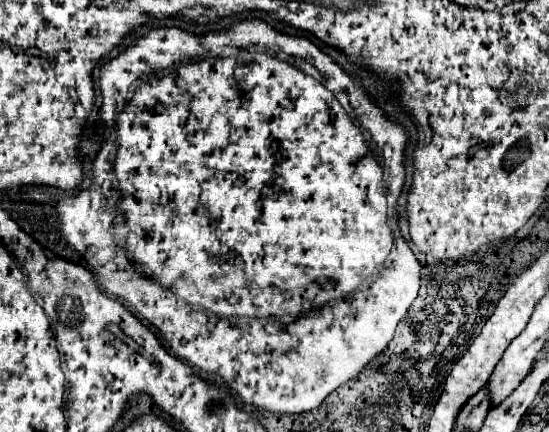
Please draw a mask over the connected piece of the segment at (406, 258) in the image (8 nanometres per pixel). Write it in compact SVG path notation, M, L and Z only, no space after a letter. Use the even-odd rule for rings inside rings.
M250 18L250 20L240 20L240 22L234 22L234 24L232 24L232 26L226 26L226 28L224 28L224 30L212 30L212 32L206 32L206 34L194 34L194 32L186 32L186 30L182 30L182 28L176 28L176 26L172 26L172 28L154 28L154 30L150 30L150 32L148 32L148 34L146 34L146 36L142 36L142 38L138 38L138 42L136 42L136 44L132 44L132 46L128 46L128 48L126 48L126 50L124 50L124 52L122 52L122 54L118 54L118 56L116 56L116 58L112 58L112 60L108 60L108 62L106 62L106 64L104 64L104 66L102 66L102 68L100 68L100 80L98 80L98 84L99 84L99 88L100 88L100 92L102 92L102 106L101 106L101 109L100 109L100 111L101 111L101 117L102 117L102 119L103 119L103 120L104 120L104 122L105 122L105 123L106 123L106 125L107 125L107 127L109 127L109 132L110 132L110 133L109 133L109 134L110 134L110 137L112 137L112 136L113 136L113 137L114 137L114 136L116 136L116 140L114 140L114 144L102 144L102 148L100 148L100 154L98 154L98 156L96 156L96 158L94 158L94 162L92 162L92 184L90 184L90 186L88 186L88 188L84 188L84 190L74 190L74 192L60 192L60 194L58 194L58 196L56 196L56 204L54 204L54 210L56 210L56 212L58 212L58 222L60 222L60 230L62 230L62 236L64 236L64 240L66 240L66 242L68 242L68 244L70 244L70 248L74 248L74 250L76 250L76 252L80 252L80 254L84 254L84 256L86 256L86 260L88 260L88 266L90 266L90 268L92 268L92 270L94 270L94 272L96 272L96 276L100 276L100 278L98 278L98 282L100 282L100 286L102 286L102 288L106 288L106 292L110 292L110 294L116 294L116 296L120 296L120 298L124 298L124 300L128 300L128 304L132 304L132 306L134 306L134 308L136 308L136 310L138 310L138 312L140 312L140 314L142 314L142 316L144 316L144 318L146 318L146 320L150 320L150 322L152 322L152 324L154 324L154 326L156 326L156 328L158 328L158 330L160 330L160 332L162 332L162 336L164 336L164 338L166 338L166 340L168 340L168 344L170 344L170 348L172 348L172 350L174 350L174 354L178 354L178 356L180 356L180 358L184 358L184 360L186 360L186 362L190 362L190 364L192 364L192 366L196 366L196 368L198 368L198 370L202 370L202 372L206 372L206 374L212 374L212 376L214 376L214 374L216 374L216 376L220 376L220 380L224 380L224 384L228 384L228 386L230 386L230 388L232 388L232 390L234 390L234 392L236 392L236 394L238 394L238 396L240 396L240 400L242 400L242 402L244 402L244 404L252 404L252 406L256 406L256 408L262 408L262 410L268 410L268 412L272 412L272 414L288 414L288 416L298 416L298 414L304 414L304 412L310 412L310 410L314 410L314 408L318 408L318 406L320 406L320 404L322 404L322 402L324 402L324 398L326 398L326 396L328 396L328 394L332 394L332 392L334 392L334 390L336 390L336 388L340 388L340 386L344 386L344 384L346 384L346 382L348 382L348 380L352 380L352 378L356 378L356 376L358 376L358 374L360 374L360 372L362 372L362 370L364 370L364 368L366 368L366 366L368 366L368 362L372 362L372 360L374 360L374 358L376 358L376 356L378 356L378 354L382 354L382 352L384 352L384 348L386 348L386 346L388 346L388 342L390 342L390 340L392 340L392 338L394 338L394 330L396 330L396 326L398 326L398 322L400 322L400 320L402 320L402 318L404 318L404 316L406 316L406 312L408 312L408 308L410 308L410 304L412 304L412 302L414 302L414 300L416 300L416 298L418 298L418 290L420 290L420 284L422 284L422 264L420 264L420 260L418 260L418 258L416 258L416 256L414 256L414 252L412 252L412 250L410 250L410 246L408 246L408 242L406 242L406 240L404 240L404 238L402 238L402 234L400 234L400 226L398 226L398 210L396 210L396 208L398 208L398 198L400 198L400 192L402 192L402 186L404 186L404 178L406 178L406 166L404 166L404 160L406 160L406 158L404 158L404 150L406 150L406 146L408 146L408 132L406 132L406 128L404 128L404 126L402 126L402 124L400 124L400 122L396 122L396 120L390 120L390 118L388 118L388 114L386 114L386 112L384 112L384 110L382 110L382 108L380 108L380 106L378 106L378 104L374 104L374 98L372 98L372 96L370 96L370 94L368 94L368 92L366 92L366 90L364 90L364 88L362 88L362 86L360 86L360 84L358 84L358 86L356 86L356 82L354 82L354 78L352 78L352 76L350 76L350 74L348 74L348 72L344 72L344 70L342 70L342 66L338 66L338 64L336 64L336 62L334 62L334 60L332 60L332 58L330 58L330 56L328 56L328 54L324 54L324 52L322 52L322 50L320 50L320 48L318 48L318 46L316 46L316 44L314 44L314 42L312 42L312 40L310 40L310 38L306 38L306 36L290 36L290 34L282 34L282 32L278 32L278 30L274 30L274 28L272 28L272 26L270 26L270 24L268 24L268 22L264 22L264 20L260 20L260 18ZM224 44L230 44L230 46L242 46L242 48L250 48L250 50L244 50L244 52L242 52L242 54L240 54L240 56L232 56L232 58L206 58L206 56L220 56L220 54L222 54L222 50L220 50L220 48L222 48L222 46L224 46ZM278 50L282 50L282 52L284 52L284 54L292 54L292 56L296 56L296 58L306 58L306 60L310 60L310 62L312 62L312 64L314 64L314 66L316 66L316 68L318 68L318 70L320 70L320 72L322 72L322 76L324 76L324 78L326 78L326 86L336 86L336 92L346 92L346 94L348 94L348 98L350 98L350 104L352 104L352 110L354 110L354 116L356 116L356 122L358 122L358 124L360 124L360 126L362 126L362 128L366 128L366 130L368 130L368 132L370 132L370 134L372 134L372 136L374 136L374 142L376 142L376 144L378 144L378 146L380 146L380 150L382 150L382 158L384 158L384 166L386 166L386 170L388 170L388 180L386 180L386 182L388 182L388 190L386 190L386 182L384 182L384 168L382 168L382 164L380 164L380 160L378 160L378 156L376 156L376 152L374 152L374 150L372 150L372 142L370 142L370 140L368 140L368 138L366 138L366 136L364 136L364 132L362 132L362 128L360 128L360 126L358 126L358 124L354 124L354 120L352 120L352 118L350 118L350 116L348 116L348 112L346 112L346 110L344 110L344 108L342 108L342 104L340 104L340 102L338 102L338 98L336 98L336 96L334 96L334 92L330 92L330 90L328 90L328 88L326 88L326 86L324 86L324 84L322 84L322 82L320 82L320 80L316 80L316 78L312 78L312 76L306 76L306 74L304 74L304 72L302 72L302 70L300 70L300 68L298 68L298 66L294 66L294 64L290 64L290 62L286 62L286 60L282 60L282 58L280 58L280 56L278 56L278 54L270 54L270 52L278 52ZM156 70L164 70L164 72L170 72L170 70L172 70L172 72L170 72L170 74L164 74L164 76L152 76L152 78L146 78L146 80L142 80L142 82L140 82L140 86L138 86L138 88L136 88L136 90L134 90L134 86L136 86L136 84L138 84L138 80L140 80L140 78L144 78L144 74L148 74L148 72L156 72ZM132 90L134 90L134 94L132 94L132 98L130 98L130 100L128 100L128 102L126 102L126 104L124 104L124 108L122 108L122 112L120 112L120 114L118 114L118 120L116 120L116 116L114 116L114 110L116 110L116 106L120 106L120 104L122 104L122 102L124 102L124 100L126 100L126 98L128 98L128 94L130 94L130 92L132 92ZM124 222L126 222L126 224L128 224L128 234L126 234L126 240L124 240L124 248L126 248L126 250L128 250L128 254L130 254L130 256L132 256L132 260L134 260L134 262L136 262L136 264L134 264L134 262L132 262L132 260L130 260L130 258L128 258L128 254L126 254L126 250L122 250L122 248L120 248L120 238L122 238L122 236L124 236L124 230L126 230L126 224L124 224ZM175 294L178 294L178 296L180 296L180 298L184 298L184 300L186 300L186 302L188 302L188 304L192 304L192 306L200 306L200 308L202 308L202 310L204 310L204 312L208 312L208 314L214 314L214 316L218 316L218 318L212 318L212 316L204 316L204 314L200 314L200 313L203 313L203 311L196 311L196 310L194 310L194 308L190 308L190 306L184 306L184 302L180 302L180 298L178 298L178 297L177 297L177 296L176 296L176 295L175 295Z

